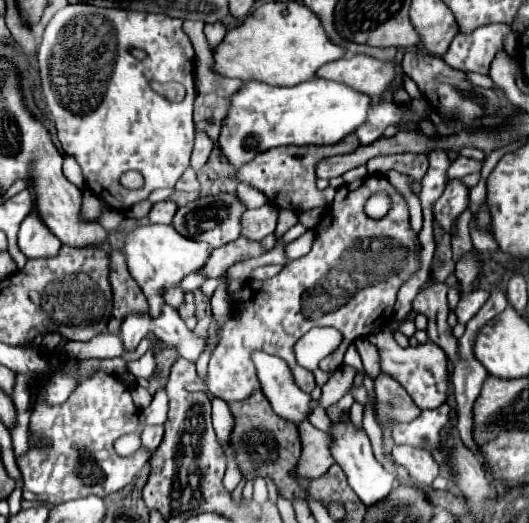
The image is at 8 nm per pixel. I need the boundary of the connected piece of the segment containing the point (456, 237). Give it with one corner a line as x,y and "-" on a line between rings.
469,205
458,217
457,232
452,235
451,247
453,262
456,264
459,259
467,252
472,250
473,243
469,232
469,222
472,218

